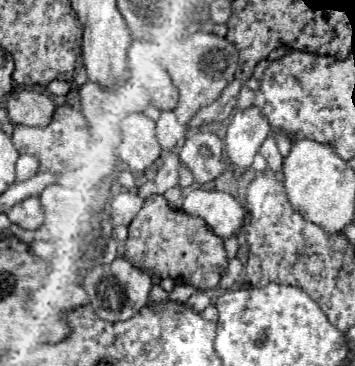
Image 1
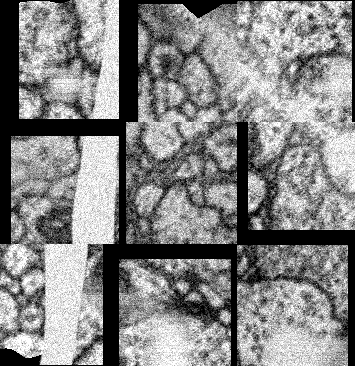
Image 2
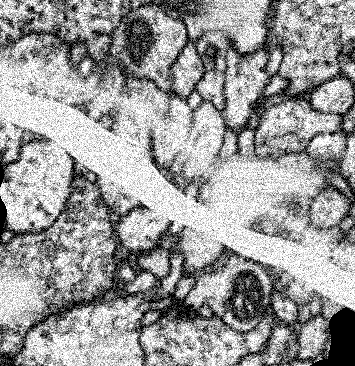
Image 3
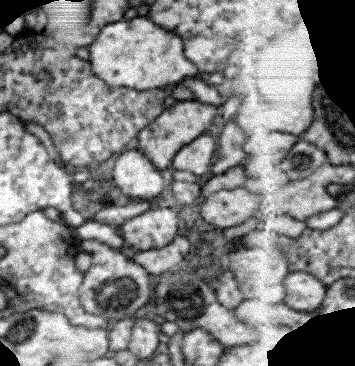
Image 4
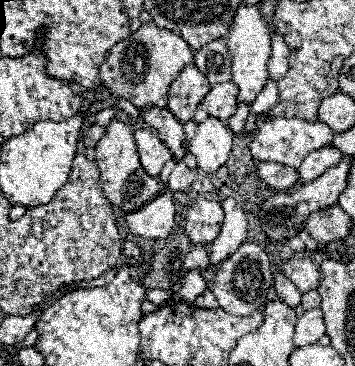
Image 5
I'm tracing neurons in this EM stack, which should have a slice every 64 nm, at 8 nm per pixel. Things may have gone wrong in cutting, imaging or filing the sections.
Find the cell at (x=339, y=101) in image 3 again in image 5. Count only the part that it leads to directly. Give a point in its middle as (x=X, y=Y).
(x=340, y=111)

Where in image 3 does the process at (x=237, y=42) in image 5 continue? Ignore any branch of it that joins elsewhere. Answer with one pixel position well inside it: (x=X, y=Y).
(x=245, y=77)

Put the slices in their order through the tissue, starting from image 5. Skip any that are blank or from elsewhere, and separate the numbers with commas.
5, 4, 3, 2, 1

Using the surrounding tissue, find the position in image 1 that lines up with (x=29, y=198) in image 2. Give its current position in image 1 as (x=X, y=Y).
(x=49, y=187)

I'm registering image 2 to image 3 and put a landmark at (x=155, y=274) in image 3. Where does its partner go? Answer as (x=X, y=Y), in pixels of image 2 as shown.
(x=211, y=271)

